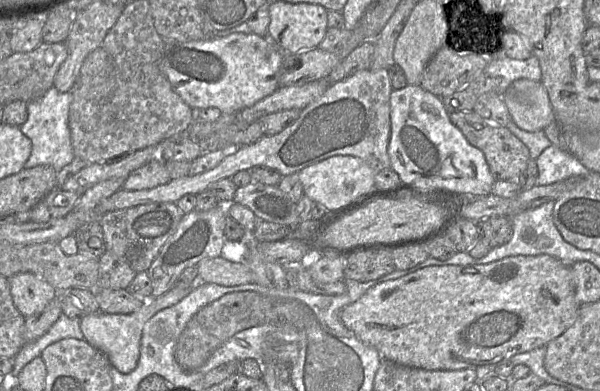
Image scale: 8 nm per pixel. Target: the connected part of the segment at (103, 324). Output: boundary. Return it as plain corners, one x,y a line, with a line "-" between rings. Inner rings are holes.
174,285
163,295
147,299
139,310
130,314
106,314
103,312
85,314
79,320
81,331
85,340
93,347
102,351
108,357
112,366
119,372
128,374
136,368
138,363
144,324
160,310
178,303
193,289
194,285
188,287
178,287

